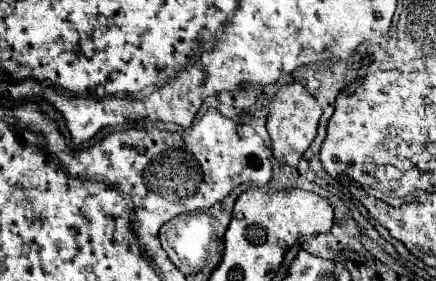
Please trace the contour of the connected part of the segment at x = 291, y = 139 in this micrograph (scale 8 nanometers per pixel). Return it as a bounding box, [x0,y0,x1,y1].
[266,82,322,166]

